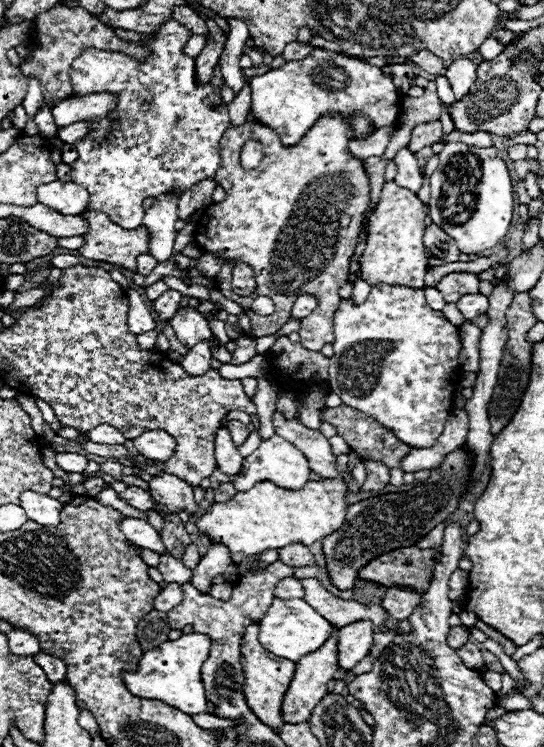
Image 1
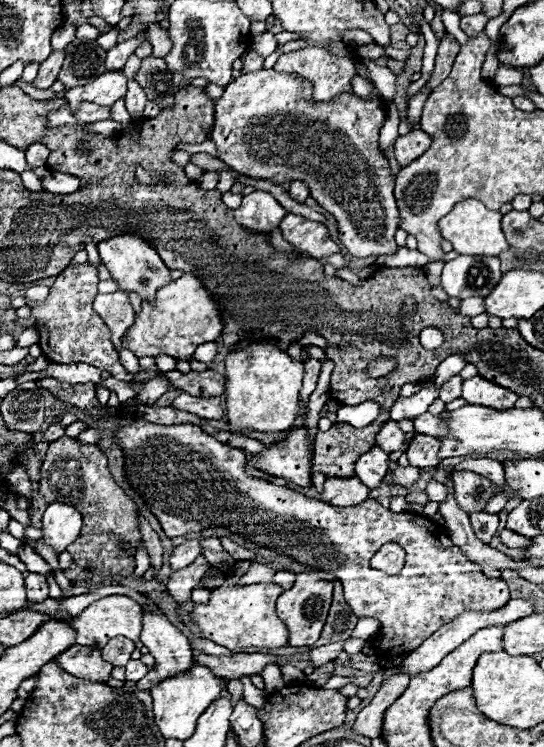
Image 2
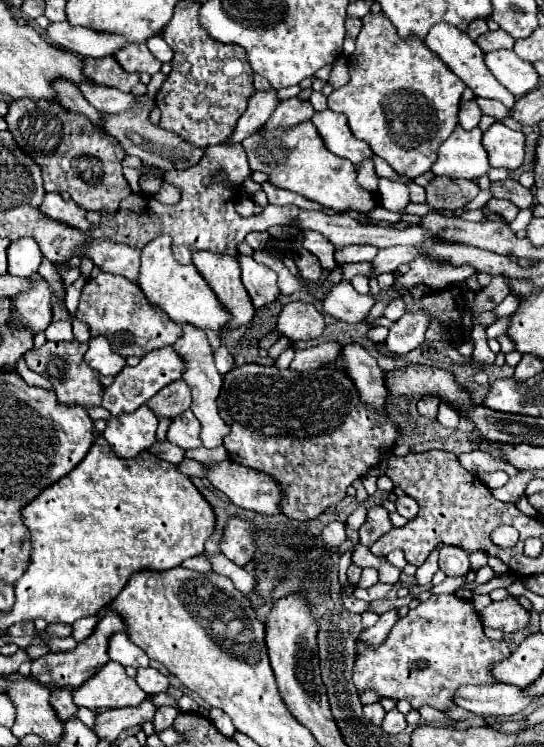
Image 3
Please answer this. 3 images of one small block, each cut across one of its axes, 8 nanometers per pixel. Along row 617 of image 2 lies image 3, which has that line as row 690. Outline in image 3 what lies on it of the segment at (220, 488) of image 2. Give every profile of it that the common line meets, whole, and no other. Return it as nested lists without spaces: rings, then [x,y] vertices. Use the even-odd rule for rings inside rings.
[[[432,596],[420,606],[412,608],[396,622],[384,644],[370,648],[356,640],[354,684],[358,692],[372,690],[380,698],[406,700],[414,710],[432,706],[438,710],[454,708],[452,696],[464,684],[484,686],[496,684],[492,680],[492,664],[506,660],[510,648],[504,640],[494,642],[484,634],[480,616],[474,612],[470,600],[450,596]]]

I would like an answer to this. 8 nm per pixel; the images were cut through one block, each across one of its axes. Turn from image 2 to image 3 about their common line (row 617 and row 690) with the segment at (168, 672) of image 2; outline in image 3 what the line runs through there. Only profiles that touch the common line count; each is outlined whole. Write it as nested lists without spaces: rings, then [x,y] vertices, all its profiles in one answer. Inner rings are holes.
[[[140,668],[138,676],[136,676],[138,686],[146,692],[146,694],[158,694],[158,692],[166,692],[168,688],[168,676],[160,674],[156,668]]]

